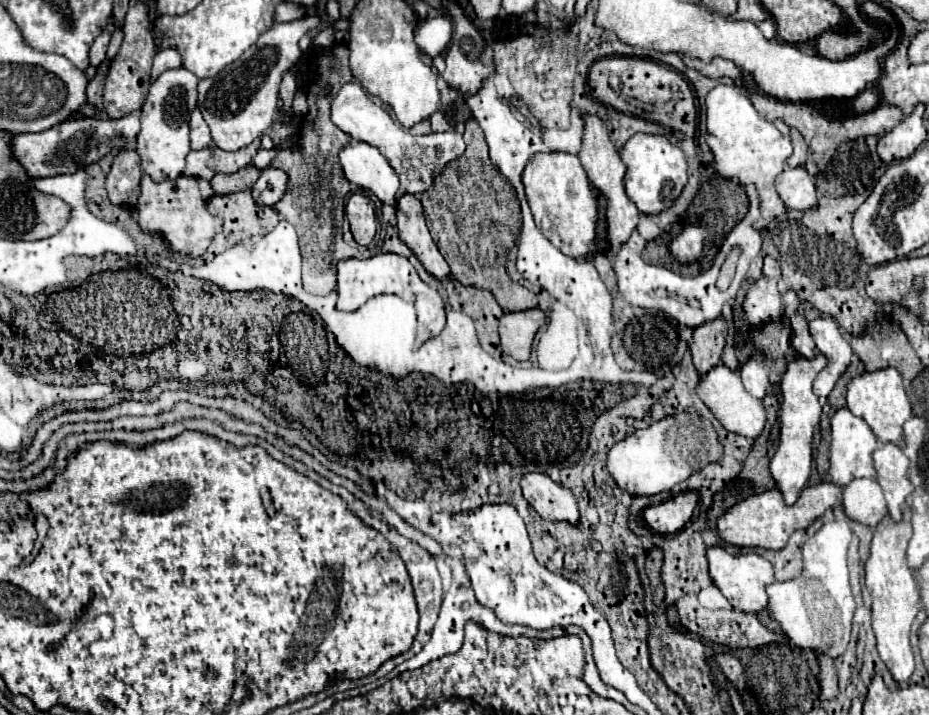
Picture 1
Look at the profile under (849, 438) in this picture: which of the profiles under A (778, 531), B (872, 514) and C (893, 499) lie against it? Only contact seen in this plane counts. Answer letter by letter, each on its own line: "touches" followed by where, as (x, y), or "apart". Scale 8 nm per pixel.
A: touches (835, 484)
B: touches (861, 477)
C: touches (873, 460)

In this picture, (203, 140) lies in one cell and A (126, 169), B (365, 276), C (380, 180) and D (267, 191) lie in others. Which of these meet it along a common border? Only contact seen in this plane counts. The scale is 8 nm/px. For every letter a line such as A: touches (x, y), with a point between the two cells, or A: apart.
A: apart
B: apart
C: apart
D: apart

